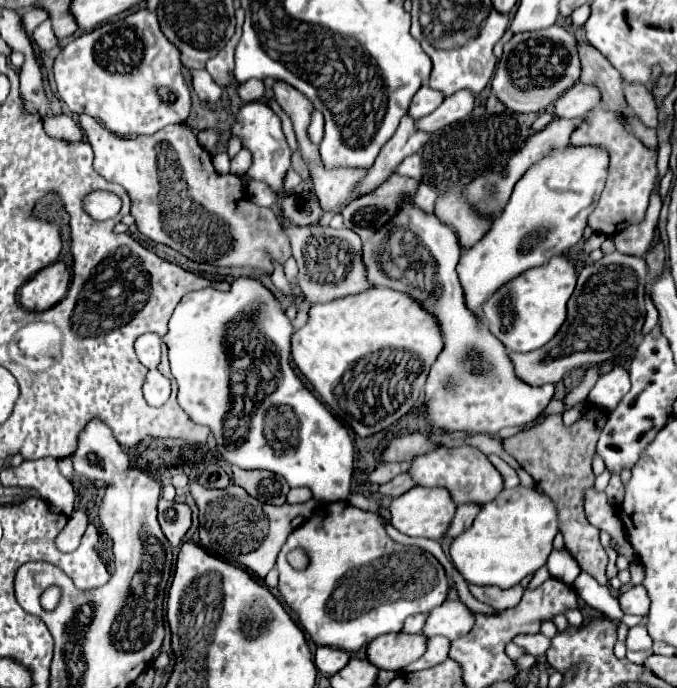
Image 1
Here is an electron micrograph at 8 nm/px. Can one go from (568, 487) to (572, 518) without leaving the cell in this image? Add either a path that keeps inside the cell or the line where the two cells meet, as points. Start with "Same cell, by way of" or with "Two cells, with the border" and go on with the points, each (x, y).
Same cell, by way of (567, 503)

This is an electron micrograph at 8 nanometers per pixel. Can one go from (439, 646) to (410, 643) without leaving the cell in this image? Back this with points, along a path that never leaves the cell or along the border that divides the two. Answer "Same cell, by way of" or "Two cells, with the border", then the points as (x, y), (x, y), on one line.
Two cells, with the border (407, 670), (409, 665), (412, 665), (412, 662), (415, 662), (416, 660), (418, 660), (418, 658), (421, 658), (426, 653), (429, 637)

